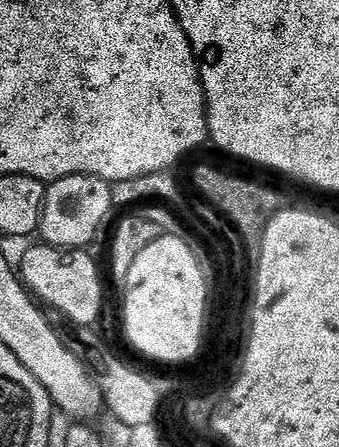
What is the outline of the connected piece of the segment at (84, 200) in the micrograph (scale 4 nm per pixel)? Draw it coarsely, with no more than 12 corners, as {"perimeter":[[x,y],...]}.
{"perimeter":[[62,174],[45,191],[39,234],[85,248],[114,209],[98,174]]}

